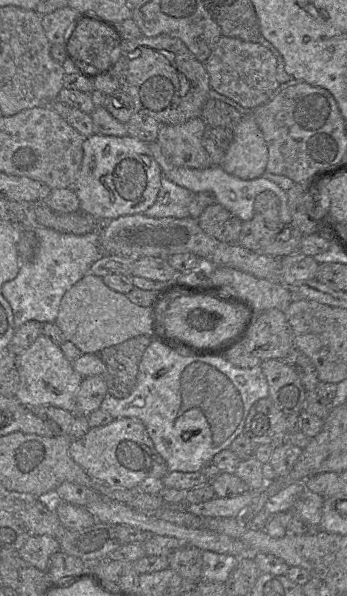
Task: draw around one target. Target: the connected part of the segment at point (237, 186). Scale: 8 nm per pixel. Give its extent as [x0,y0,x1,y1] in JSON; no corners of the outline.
[147,142,292,224]

